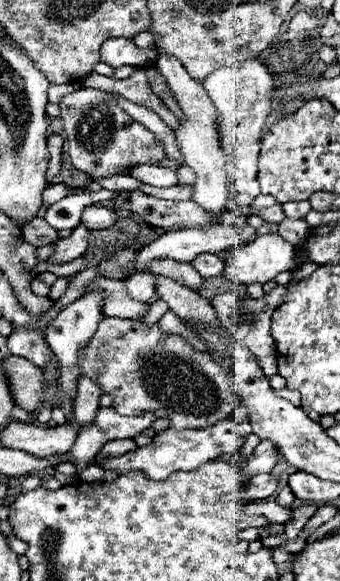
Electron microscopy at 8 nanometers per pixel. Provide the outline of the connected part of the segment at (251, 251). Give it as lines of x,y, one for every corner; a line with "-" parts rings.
264,234
264,236
256,236
248,244
240,244
230,250
230,256
224,262
224,276
240,284
252,284
252,282
266,284
268,280
274,280
284,270
288,272
296,270
298,264
300,264
300,258
292,244
282,240
278,234

